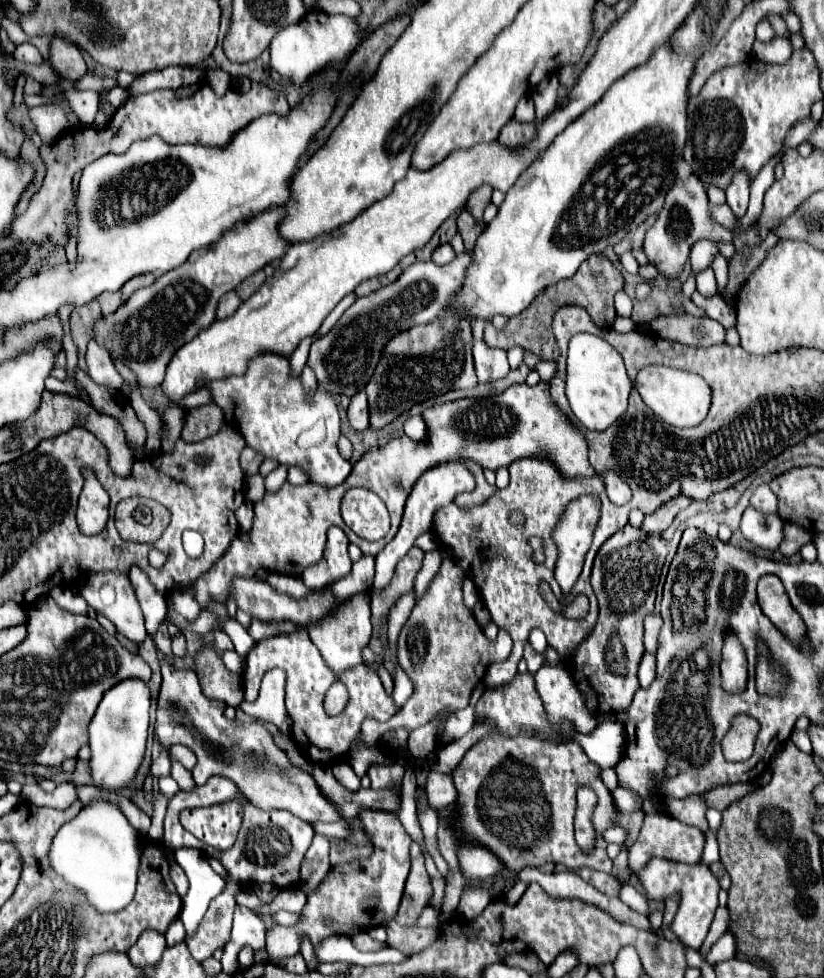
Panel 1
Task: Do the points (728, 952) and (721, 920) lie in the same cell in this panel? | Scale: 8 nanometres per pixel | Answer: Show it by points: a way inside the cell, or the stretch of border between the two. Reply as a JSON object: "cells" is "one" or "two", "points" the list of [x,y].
{"cells":"two","points":[[705,958],[708,956],[712,945],[729,930]]}

